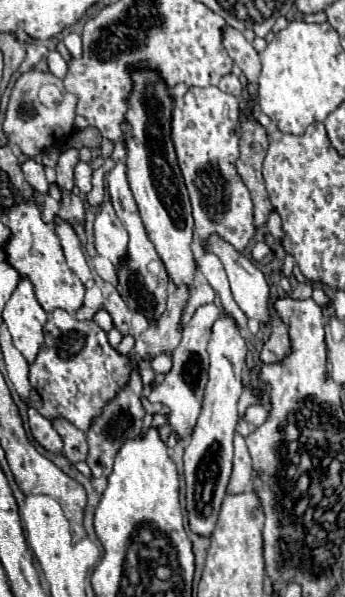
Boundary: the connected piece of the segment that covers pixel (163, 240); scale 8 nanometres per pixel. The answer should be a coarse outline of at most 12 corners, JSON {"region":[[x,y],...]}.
{"region":[[134,73],[128,181],[174,285],[192,289],[194,221],[170,95]]}

